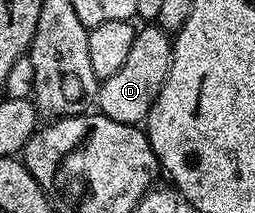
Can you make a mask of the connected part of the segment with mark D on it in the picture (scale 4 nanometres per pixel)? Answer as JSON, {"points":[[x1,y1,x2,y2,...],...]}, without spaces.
{"points":[[141,27,134,38,134,46,130,46,126,63,99,85,95,98,95,103,100,104,99,115,114,118,114,122,143,125,166,82,166,74,170,70,172,61,173,43,173,37,163,28]]}

